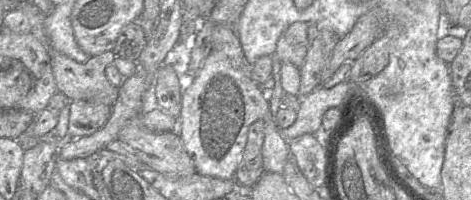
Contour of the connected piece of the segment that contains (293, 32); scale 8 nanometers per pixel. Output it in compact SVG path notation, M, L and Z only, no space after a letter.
M294 22L280 36L275 54L282 63L291 63L300 68L308 50L308 24Z

